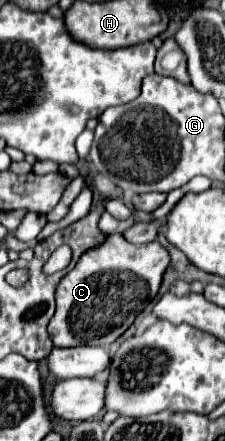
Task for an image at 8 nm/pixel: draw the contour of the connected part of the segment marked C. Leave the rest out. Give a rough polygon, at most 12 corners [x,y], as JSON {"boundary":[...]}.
{"boundary":[[118,233],[56,287],[54,345],[110,347],[170,255]]}

